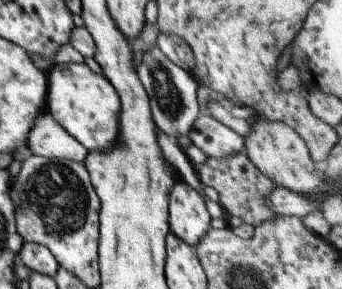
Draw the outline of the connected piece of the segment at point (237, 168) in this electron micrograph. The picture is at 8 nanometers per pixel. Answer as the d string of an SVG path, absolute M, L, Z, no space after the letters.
M243 151L224 157L206 156L201 164L192 168L204 186L211 186L217 192L218 204L225 209L227 214L237 216L241 222L249 224L252 228L277 217L265 204L276 185L253 166Z

